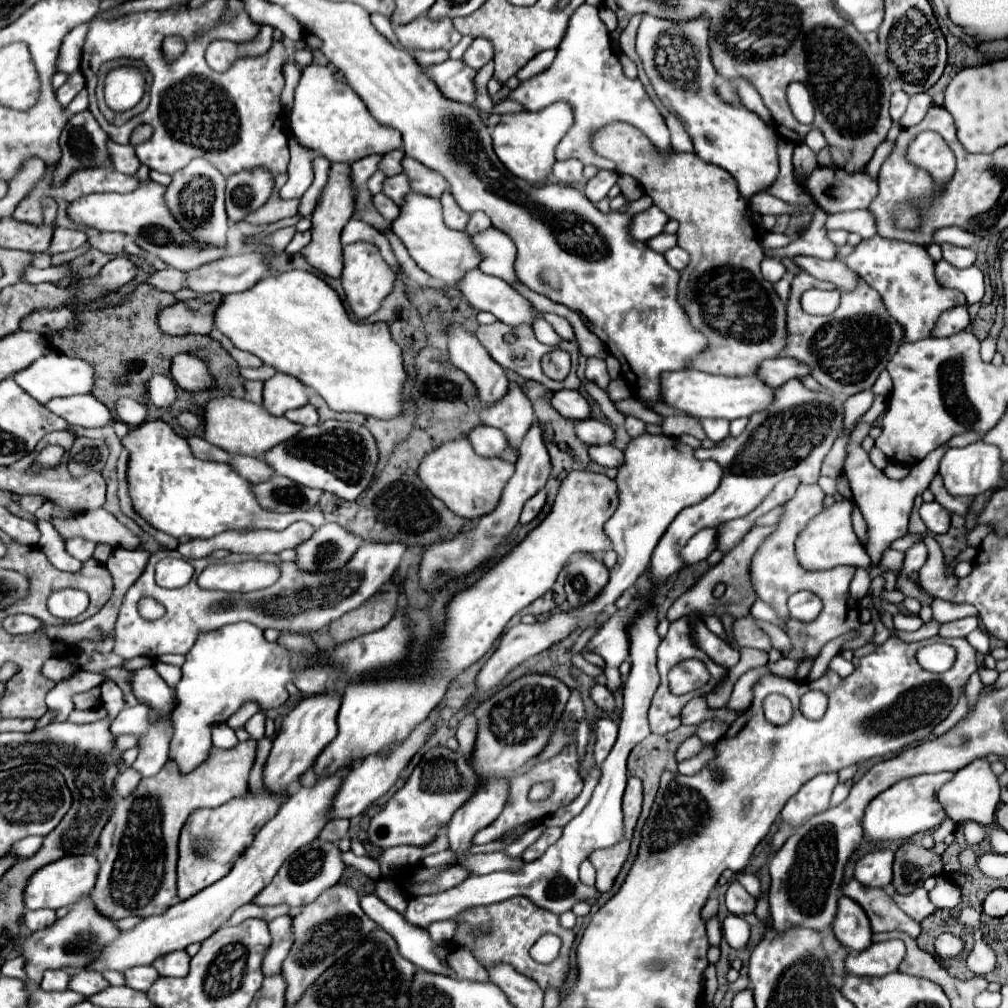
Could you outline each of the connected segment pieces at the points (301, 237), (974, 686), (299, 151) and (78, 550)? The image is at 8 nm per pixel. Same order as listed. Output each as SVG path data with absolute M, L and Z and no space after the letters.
M305 231L305 233L295 233L295 237L293 237L293 241L287 245L287 253L297 253L297 251L301 251L307 243L311 241L311 233L309 231Z
M973 673L971 679L969 679L969 683L967 683L967 687L965 687L965 697L967 697L969 709L973 709L973 705L977 703L977 697L981 695L981 689L983 689L983 687L985 687L985 685L981 683L979 673Z
M295 139L289 141L289 149L291 149L291 163L287 169L289 179L279 189L279 197L281 199L299 199L313 183L313 169L311 169L313 153L305 147L301 147Z
M69 539L65 543L67 551L77 557L79 561L89 561L93 557L93 551L95 551L95 543L91 541L85 541L85 539Z

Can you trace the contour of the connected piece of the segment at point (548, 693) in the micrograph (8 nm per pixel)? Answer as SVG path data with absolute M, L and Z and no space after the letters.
M525 675L511 685L497 691L491 699L481 703L473 713L479 721L479 733L475 741L475 749L471 755L473 769L483 775L483 783L479 791L453 815L447 825L449 849L459 855L453 865L465 867L471 875L485 875L491 871L517 871L523 861L519 857L511 859L507 853L469 853L471 841L477 831L491 824L503 811L507 801L507 779L513 773L523 773L525 767L537 757L549 741L549 735L559 721L565 703L569 699L569 689L557 677L549 675Z

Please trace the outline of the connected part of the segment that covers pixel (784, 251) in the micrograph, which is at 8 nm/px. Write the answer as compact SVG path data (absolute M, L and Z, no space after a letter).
M817 207L815 213L813 213L813 223L803 237L795 239L787 247L767 249L765 257L793 259L795 255L811 255L811 257L819 257L819 259L835 259L835 245L827 239L825 228L827 217L828 214Z

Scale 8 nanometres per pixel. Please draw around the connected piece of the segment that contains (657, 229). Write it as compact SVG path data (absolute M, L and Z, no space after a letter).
M653 205L647 211L643 211L643 213L633 217L631 235L635 239L639 239L639 241L649 241L655 235L663 233L663 227L665 227L667 221L669 221L669 217L663 211L659 211L659 207Z

